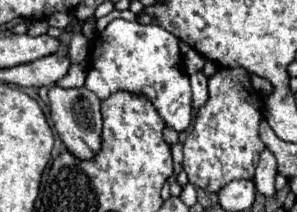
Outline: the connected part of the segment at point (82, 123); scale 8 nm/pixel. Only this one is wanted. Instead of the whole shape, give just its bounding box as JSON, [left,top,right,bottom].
[48,86,102,160]

